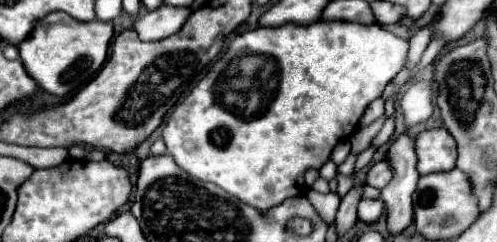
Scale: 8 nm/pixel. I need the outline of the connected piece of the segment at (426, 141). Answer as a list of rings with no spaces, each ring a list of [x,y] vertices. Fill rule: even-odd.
[[[445,128],[425,130],[417,136],[417,170],[419,174],[431,174],[455,168],[457,146],[453,136]]]

